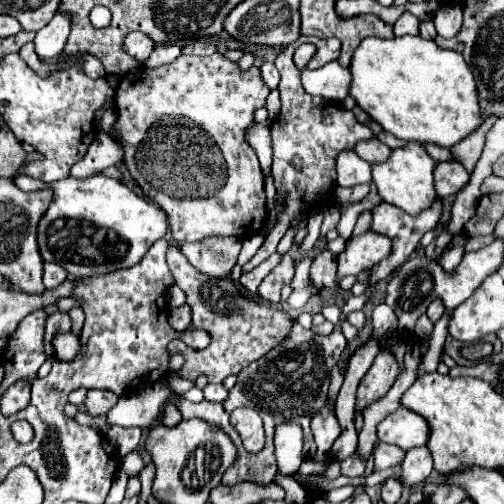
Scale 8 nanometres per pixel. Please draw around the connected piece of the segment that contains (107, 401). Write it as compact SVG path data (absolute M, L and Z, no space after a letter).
M88 390L86 396L86 410L92 416L104 416L112 406L118 402L118 396L114 396L108 390Z

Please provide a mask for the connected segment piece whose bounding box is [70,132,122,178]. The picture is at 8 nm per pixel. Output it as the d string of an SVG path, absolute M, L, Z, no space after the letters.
M98 132L94 142L88 148L86 158L82 158L78 164L74 164L74 168L70 170L74 178L82 178L82 176L94 176L98 174L102 168L114 166L122 160L122 148L118 146L118 142L114 142L110 136L106 136L106 132Z

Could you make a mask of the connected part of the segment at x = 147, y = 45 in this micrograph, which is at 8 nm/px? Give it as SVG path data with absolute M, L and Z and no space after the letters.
M130 32L124 38L122 50L126 50L128 56L132 56L136 62L144 64L146 58L150 56L150 52L154 50L154 40L148 34L144 34L144 32Z

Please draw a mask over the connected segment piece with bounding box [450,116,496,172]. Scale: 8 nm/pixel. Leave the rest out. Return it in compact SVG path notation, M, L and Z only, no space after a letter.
M494 116L488 118L488 120L484 120L484 122L480 124L480 128L474 130L474 134L466 136L464 140L460 140L456 146L450 148L450 152L452 152L452 156L454 156L452 160L454 160L454 162L462 162L468 172L472 172L474 164L478 162L478 158L480 158L480 154L482 154L482 148L484 148L484 136L486 136L488 128L494 124L494 120L496 120Z

